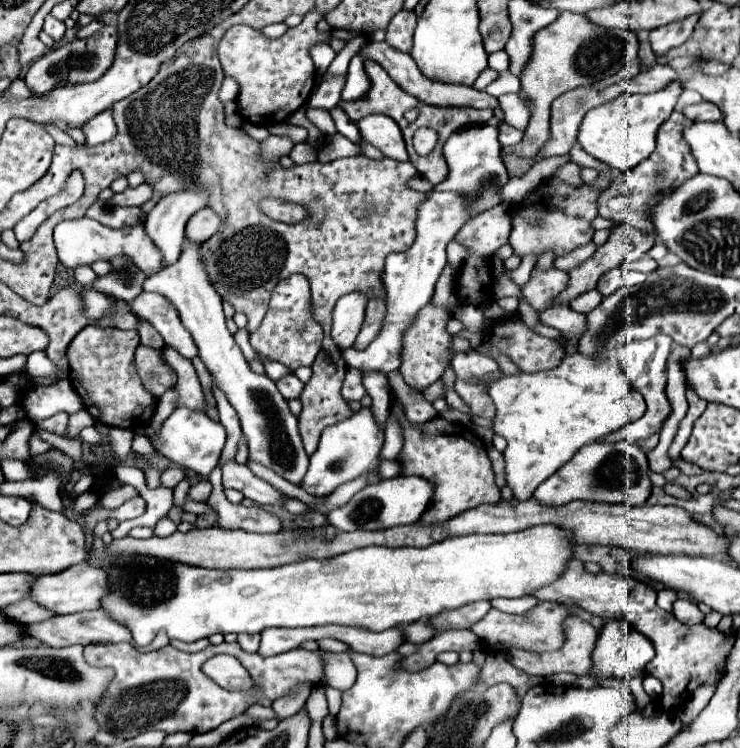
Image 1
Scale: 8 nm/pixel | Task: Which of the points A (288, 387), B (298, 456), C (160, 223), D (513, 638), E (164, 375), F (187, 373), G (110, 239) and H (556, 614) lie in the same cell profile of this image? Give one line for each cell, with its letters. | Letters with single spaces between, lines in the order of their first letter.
A
B
C
D H
E
F
G

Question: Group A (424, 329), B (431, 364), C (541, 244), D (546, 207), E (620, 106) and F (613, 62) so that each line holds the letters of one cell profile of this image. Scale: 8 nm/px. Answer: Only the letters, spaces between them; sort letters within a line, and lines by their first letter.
A B
C D
E
F

